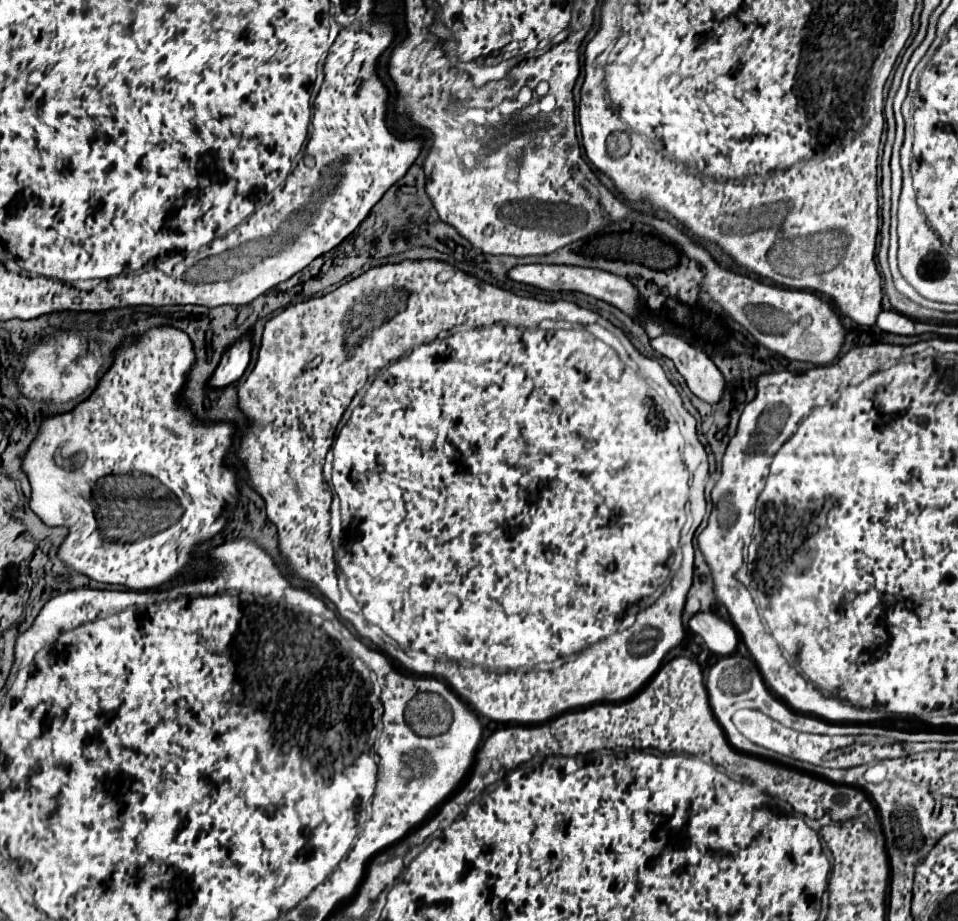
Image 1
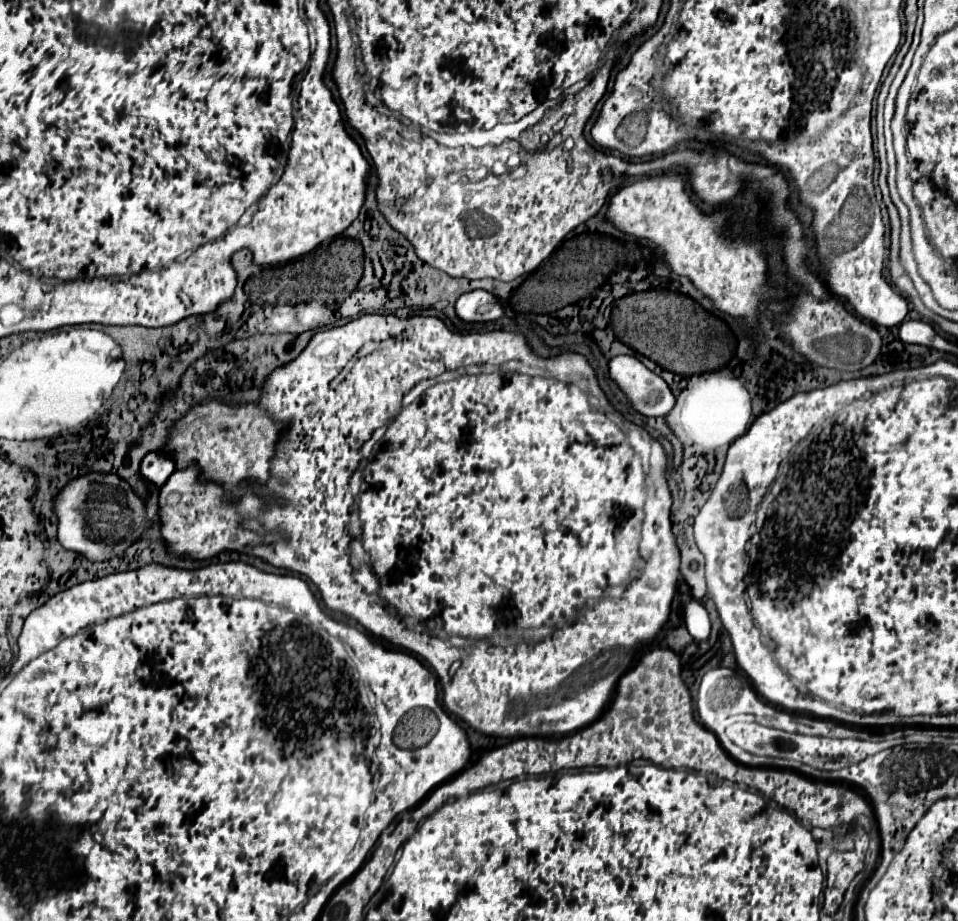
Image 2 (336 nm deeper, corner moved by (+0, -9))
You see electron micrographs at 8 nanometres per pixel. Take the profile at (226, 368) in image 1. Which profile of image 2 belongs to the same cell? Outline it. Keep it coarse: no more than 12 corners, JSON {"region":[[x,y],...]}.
{"region":[[162,451],[142,459],[140,475],[160,489],[172,473],[174,461]]}

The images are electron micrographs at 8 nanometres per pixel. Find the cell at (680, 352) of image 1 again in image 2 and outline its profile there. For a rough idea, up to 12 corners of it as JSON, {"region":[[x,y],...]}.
{"region":[[636,357],[608,363],[610,379],[630,405],[666,415],[676,399],[666,381]]}

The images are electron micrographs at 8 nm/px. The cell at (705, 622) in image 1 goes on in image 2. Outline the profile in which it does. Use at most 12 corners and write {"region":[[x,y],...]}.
{"region":[[698,601],[684,605],[684,625],[696,641],[710,635],[710,619]]}

